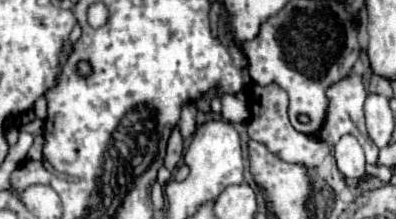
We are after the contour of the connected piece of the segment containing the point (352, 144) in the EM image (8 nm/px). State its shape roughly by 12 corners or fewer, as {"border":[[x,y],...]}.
{"border":[[354,136],[334,146],[338,170],[346,178],[364,176],[364,150]]}

